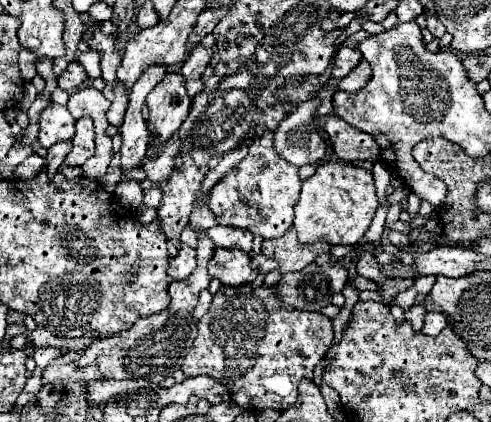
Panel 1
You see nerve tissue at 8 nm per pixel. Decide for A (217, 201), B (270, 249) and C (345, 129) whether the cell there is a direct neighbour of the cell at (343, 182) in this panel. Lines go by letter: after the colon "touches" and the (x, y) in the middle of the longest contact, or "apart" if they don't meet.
A: touches (295, 203)
B: touches (309, 242)
C: touches (345, 160)

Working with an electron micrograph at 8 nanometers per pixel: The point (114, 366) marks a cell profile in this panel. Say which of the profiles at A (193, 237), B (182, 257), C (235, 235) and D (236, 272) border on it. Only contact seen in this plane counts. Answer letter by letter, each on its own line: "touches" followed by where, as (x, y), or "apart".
A: touches (198, 240)
B: touches (193, 269)
C: touches (210, 239)
D: touches (207, 264)

